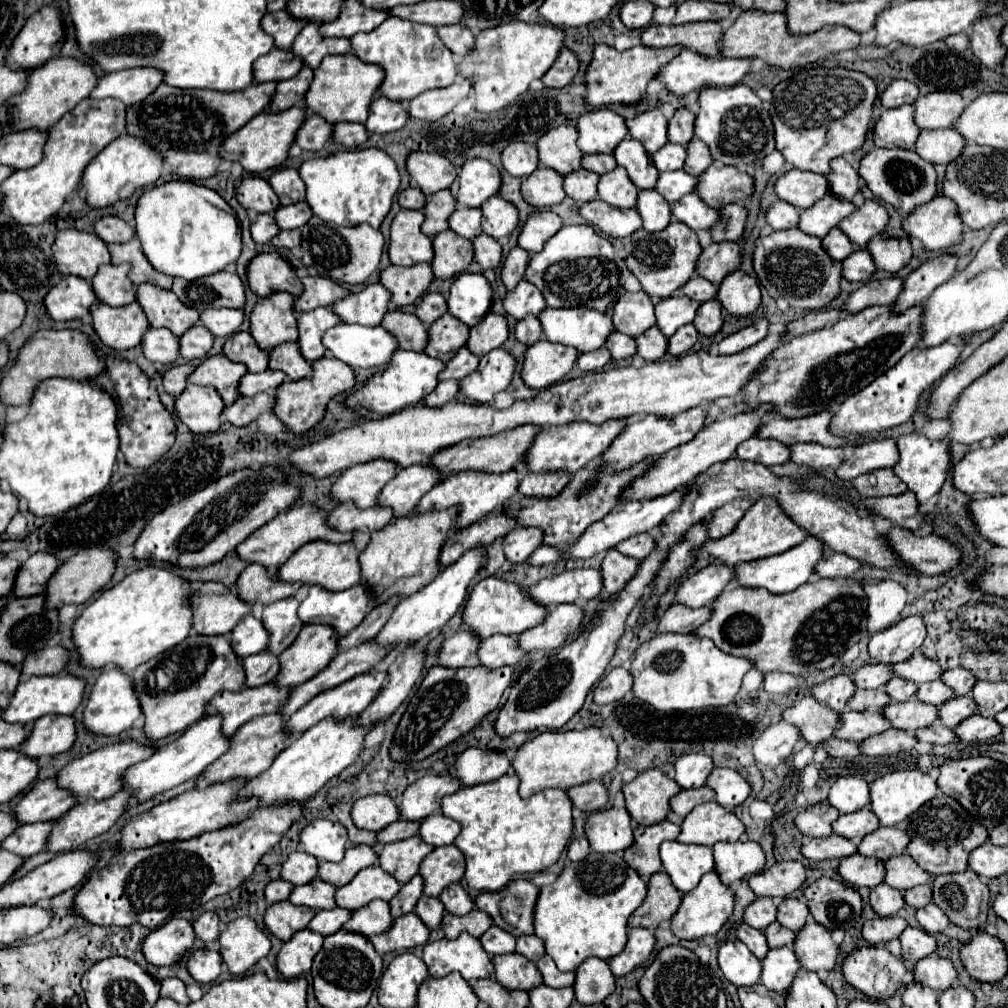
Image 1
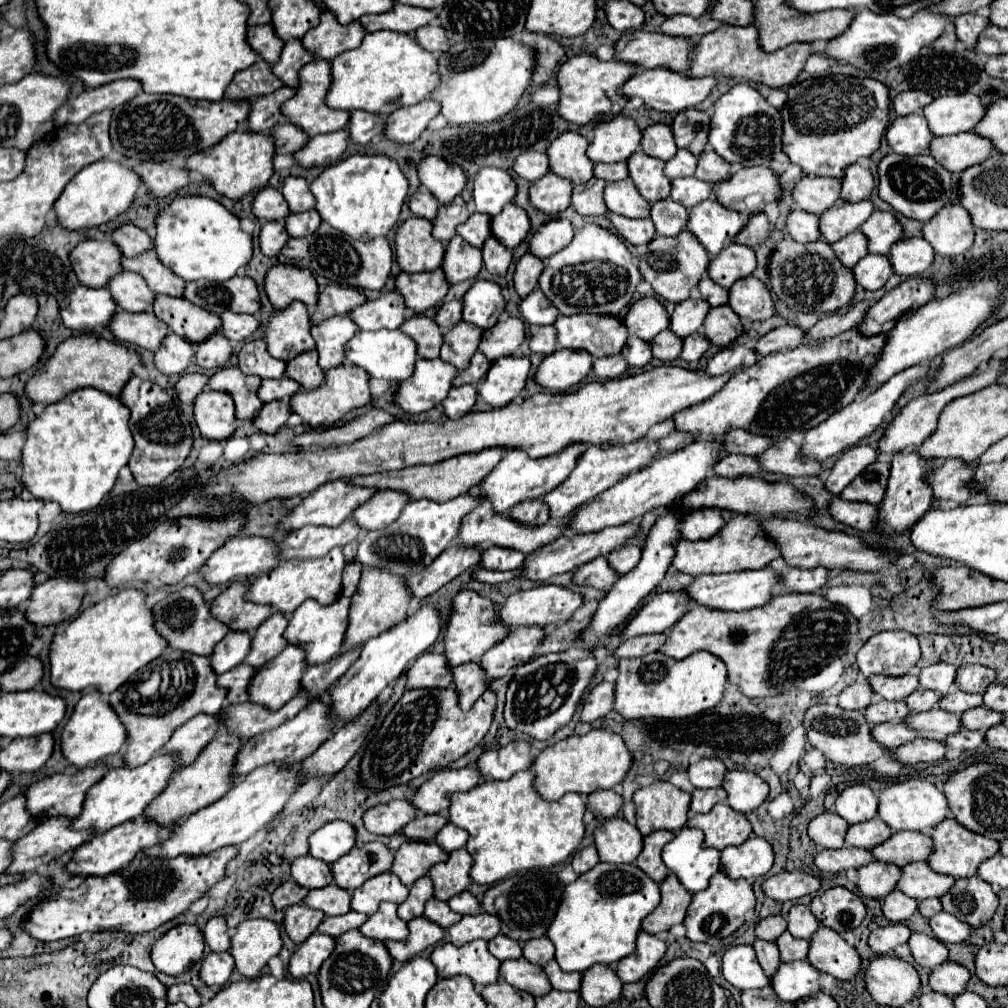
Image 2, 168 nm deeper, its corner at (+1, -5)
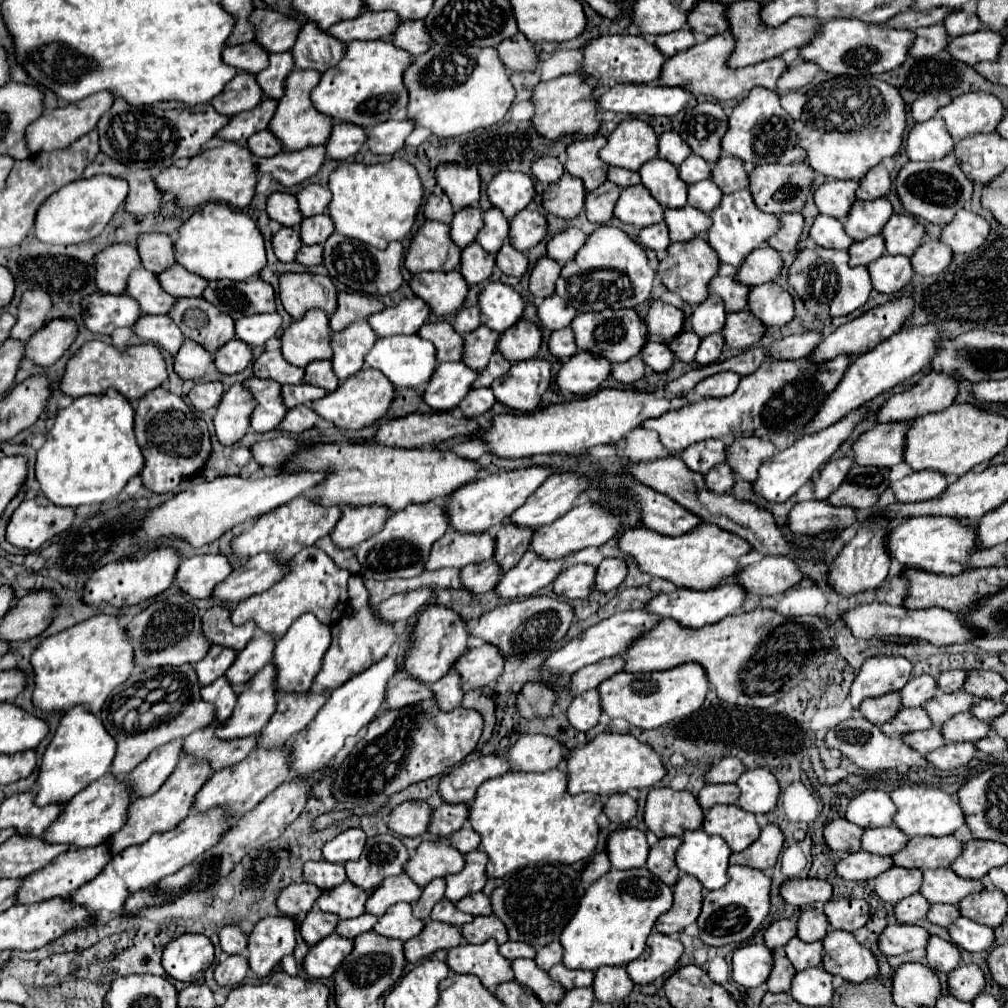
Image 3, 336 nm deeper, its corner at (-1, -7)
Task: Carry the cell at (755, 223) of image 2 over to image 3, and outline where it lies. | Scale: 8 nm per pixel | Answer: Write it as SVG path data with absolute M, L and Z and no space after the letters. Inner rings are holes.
M784 213L780 217L780 225L778 225L778 233L772 235L768 239L768 247L780 251L780 253L788 253L796 247L800 233L802 233L802 225L804 219L800 213Z

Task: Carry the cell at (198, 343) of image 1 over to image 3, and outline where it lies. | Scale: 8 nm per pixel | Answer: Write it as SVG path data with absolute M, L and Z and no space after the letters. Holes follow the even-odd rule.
M240 339L228 341L224 347L220 347L214 353L214 365L224 375L244 371L246 365L250 363L250 359L252 359L252 349L246 343L242 343Z

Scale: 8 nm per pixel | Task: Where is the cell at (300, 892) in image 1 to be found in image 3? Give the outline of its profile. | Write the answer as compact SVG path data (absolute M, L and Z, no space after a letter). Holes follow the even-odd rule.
M344 881L334 889L322 891L322 895L316 899L316 905L322 911L338 915L340 919L350 919L364 913L366 899L368 899L366 891L354 887L350 881Z

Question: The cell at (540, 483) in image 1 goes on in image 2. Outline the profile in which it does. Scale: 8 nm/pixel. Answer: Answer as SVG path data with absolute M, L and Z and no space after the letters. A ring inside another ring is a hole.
M524 501L508 511L508 517L518 525L544 525L548 521L548 507L542 501Z

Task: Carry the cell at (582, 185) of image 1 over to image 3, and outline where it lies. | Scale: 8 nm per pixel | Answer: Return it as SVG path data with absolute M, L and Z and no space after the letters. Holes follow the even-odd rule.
M610 181L602 183L596 191L588 191L586 203L584 203L584 211L586 211L588 221L598 223L598 225L608 223L614 215L612 209L614 209L618 195L620 195L620 189Z

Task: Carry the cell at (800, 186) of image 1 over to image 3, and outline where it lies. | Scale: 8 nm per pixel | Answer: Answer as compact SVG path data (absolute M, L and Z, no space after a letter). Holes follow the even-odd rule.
M824 181L816 193L814 203L822 215L844 219L852 207L858 181Z

